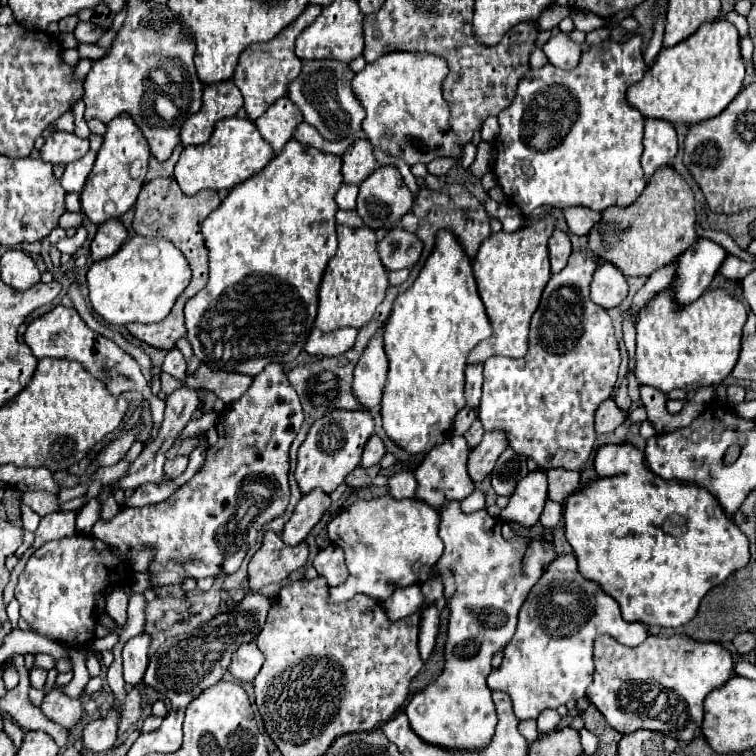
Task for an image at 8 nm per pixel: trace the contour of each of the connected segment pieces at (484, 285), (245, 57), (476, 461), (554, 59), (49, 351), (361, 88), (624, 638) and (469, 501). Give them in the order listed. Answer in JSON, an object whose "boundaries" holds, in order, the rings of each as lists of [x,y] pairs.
{"boundaries":[[[[544,216],[532,226],[520,228],[510,234],[494,232],[482,242],[478,254],[474,256],[472,270],[474,270],[478,294],[486,306],[486,314],[494,332],[488,340],[478,344],[468,354],[468,364],[480,364],[486,358],[496,354],[522,358],[528,352],[530,318],[540,304],[540,296],[546,282],[550,280],[548,240],[554,228],[556,228],[556,218]]],[[[308,4],[306,10],[290,26],[286,26],[276,38],[268,40],[266,44],[250,46],[240,54],[240,62],[236,66],[232,82],[238,86],[238,90],[244,96],[244,110],[248,112],[250,120],[260,118],[268,110],[268,106],[272,106],[278,98],[286,96],[290,82],[300,74],[300,68],[302,68],[302,62],[294,54],[294,42],[298,34],[318,18],[320,10],[322,10],[320,6]]],[[[486,432],[482,442],[468,454],[468,476],[474,482],[484,480],[494,464],[496,458],[506,450],[506,434],[490,434]]],[[[556,34],[544,44],[544,54],[548,56],[552,66],[572,70],[578,66],[580,56],[582,56],[582,46],[576,44],[570,36],[566,34]]],[[[58,304],[54,310],[30,322],[24,332],[24,342],[28,344],[28,348],[38,360],[50,356],[50,358],[70,358],[70,360],[80,362],[90,374],[94,374],[98,380],[106,384],[110,394],[124,394],[128,390],[138,390],[144,394],[146,400],[152,398],[150,384],[144,380],[140,366],[134,362],[134,358],[130,358],[130,354],[120,350],[112,340],[92,332],[82,322],[82,318],[78,316],[74,308],[66,308]]],[[[394,52],[384,54],[374,64],[366,64],[366,68],[354,76],[352,92],[366,112],[362,130],[370,136],[372,146],[386,150],[390,156],[400,156],[408,166],[416,162],[428,164],[434,158],[454,158],[458,164],[464,156],[464,146],[448,124],[450,112],[442,96],[442,78],[446,78],[446,64],[440,58],[434,58],[434,54]]],[[[560,556],[544,570],[542,578],[534,584],[528,594],[528,600],[522,604],[518,628],[514,638],[504,648],[504,660],[498,670],[492,670],[488,676],[488,688],[506,692],[514,702],[514,714],[518,720],[538,718],[538,714],[546,708],[558,708],[568,700],[578,700],[586,694],[588,684],[592,682],[594,674],[594,658],[592,658],[592,644],[598,634],[610,634],[624,646],[638,646],[648,636],[646,626],[636,622],[628,624],[620,616],[618,602],[608,596],[604,590],[598,588],[596,582],[586,580],[576,566],[574,556]]],[[[474,490],[474,494],[470,494],[470,498],[466,498],[466,502],[460,502],[462,512],[470,514],[470,512],[478,512],[484,508],[484,494],[480,490]]]]}

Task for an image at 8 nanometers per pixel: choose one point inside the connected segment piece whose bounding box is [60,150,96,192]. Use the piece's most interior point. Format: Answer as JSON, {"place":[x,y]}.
{"place":[76,173]}

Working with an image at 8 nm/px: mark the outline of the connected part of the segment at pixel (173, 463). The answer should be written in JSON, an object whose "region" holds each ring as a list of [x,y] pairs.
{"region":[[[176,456],[176,458],[170,458],[164,462],[164,478],[172,480],[172,478],[178,478],[188,466],[188,458],[186,456]]]}

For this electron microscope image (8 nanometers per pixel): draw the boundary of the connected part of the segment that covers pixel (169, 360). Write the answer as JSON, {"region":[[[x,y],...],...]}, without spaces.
{"region":[[[178,348],[170,350],[170,352],[166,354],[166,358],[164,358],[160,370],[166,372],[166,374],[172,374],[174,378],[180,378],[180,380],[182,380],[184,374],[186,374],[186,360],[184,360],[182,352],[180,352]]]}

